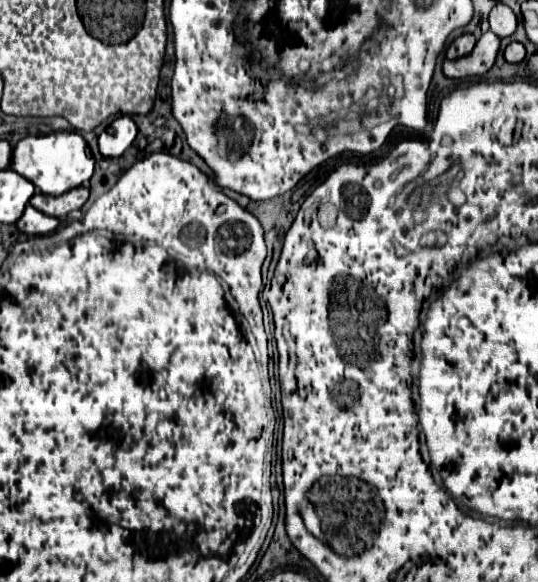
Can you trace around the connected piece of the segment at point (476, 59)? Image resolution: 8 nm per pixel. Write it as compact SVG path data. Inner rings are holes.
M487 31L479 37L471 55L455 59L455 61L445 61L443 63L443 73L449 79L463 79L463 77L483 75L493 67L497 51L499 51L499 37L491 31Z

